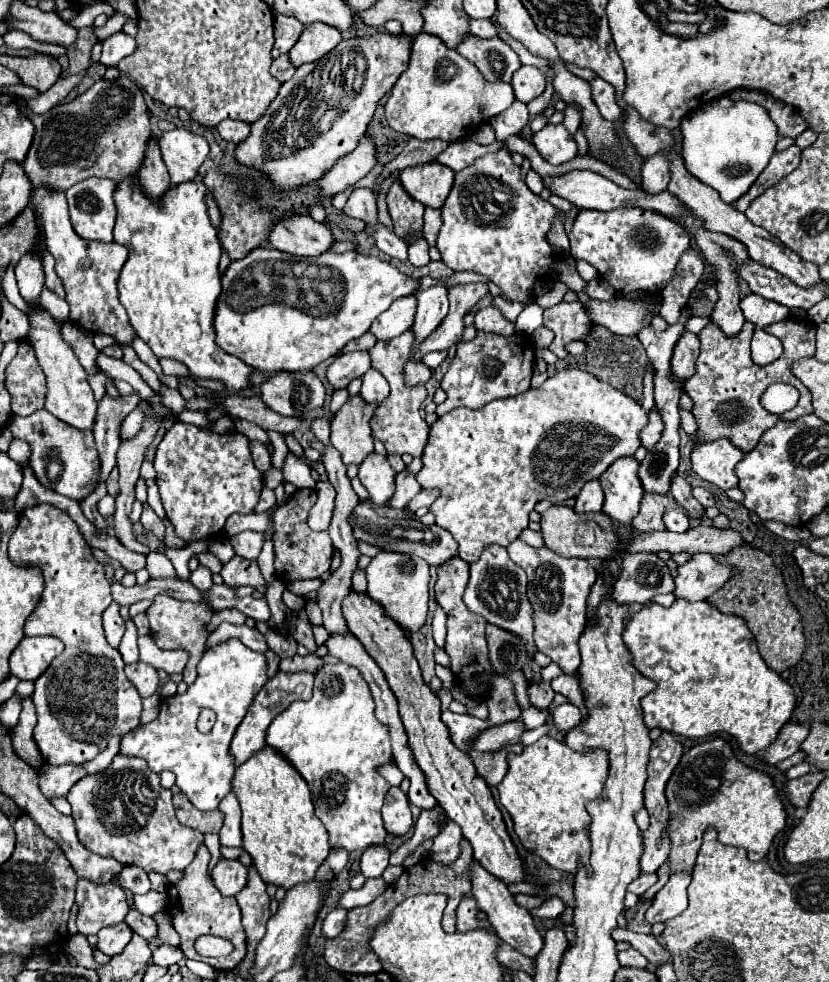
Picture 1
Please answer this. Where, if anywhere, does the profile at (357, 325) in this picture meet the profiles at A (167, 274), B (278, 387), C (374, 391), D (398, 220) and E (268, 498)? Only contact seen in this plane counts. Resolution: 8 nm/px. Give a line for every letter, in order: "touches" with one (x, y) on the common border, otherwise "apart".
A: touches (214, 332)
B: touches (290, 372)
C: apart
D: apart
E: apart

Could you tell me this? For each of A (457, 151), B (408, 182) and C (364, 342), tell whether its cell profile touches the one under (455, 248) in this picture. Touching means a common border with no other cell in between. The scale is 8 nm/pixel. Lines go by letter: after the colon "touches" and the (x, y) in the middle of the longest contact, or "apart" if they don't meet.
A: touches (471, 163)
B: touches (449, 191)
C: apart

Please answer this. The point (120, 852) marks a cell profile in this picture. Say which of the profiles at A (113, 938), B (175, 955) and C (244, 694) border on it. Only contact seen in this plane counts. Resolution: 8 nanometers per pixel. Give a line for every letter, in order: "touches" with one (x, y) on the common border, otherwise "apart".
A: apart
B: apart
C: touches (141, 758)

